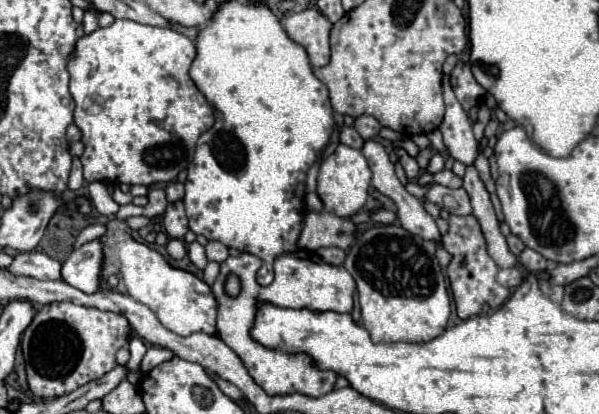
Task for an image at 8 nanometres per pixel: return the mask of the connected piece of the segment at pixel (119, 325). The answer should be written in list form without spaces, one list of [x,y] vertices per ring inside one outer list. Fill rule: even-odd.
[[[52,302],[38,310],[32,324],[22,334],[22,352],[26,360],[28,384],[34,396],[42,398],[58,398],[70,394],[72,390],[84,386],[90,380],[98,380],[108,374],[116,366],[116,352],[124,346],[130,336],[130,324],[122,314],[102,312],[98,308],[78,306],[72,302]]]

